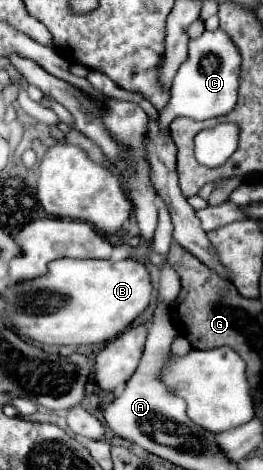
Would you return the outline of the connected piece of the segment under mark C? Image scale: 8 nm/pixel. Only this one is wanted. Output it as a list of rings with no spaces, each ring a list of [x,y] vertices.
[[[221,28],[213,32],[205,30],[201,38],[189,40],[187,60],[179,66],[173,78],[171,98],[167,106],[159,112],[161,124],[169,126],[179,116],[191,120],[209,120],[209,118],[219,118],[229,114],[237,102],[239,66],[241,66],[239,50]]]

